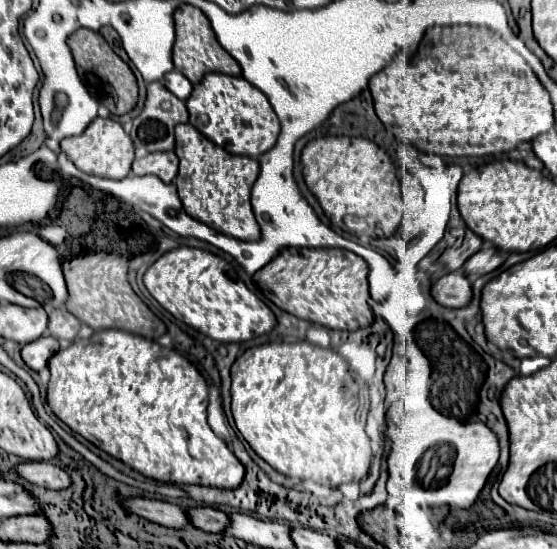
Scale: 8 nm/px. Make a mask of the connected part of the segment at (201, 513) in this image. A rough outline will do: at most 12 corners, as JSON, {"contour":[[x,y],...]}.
{"contour":[[189,507],[189,525],[201,531],[223,529],[225,513],[213,507]]}

